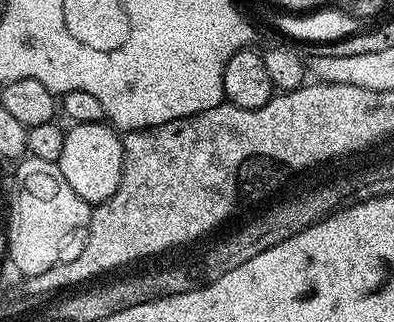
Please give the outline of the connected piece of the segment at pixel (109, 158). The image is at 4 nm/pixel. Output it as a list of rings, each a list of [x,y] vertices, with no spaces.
[[[105,121],[71,125],[66,130],[64,152],[60,152],[57,164],[76,196],[91,204],[108,200],[108,196],[116,192],[122,175],[122,138],[119,131]]]

